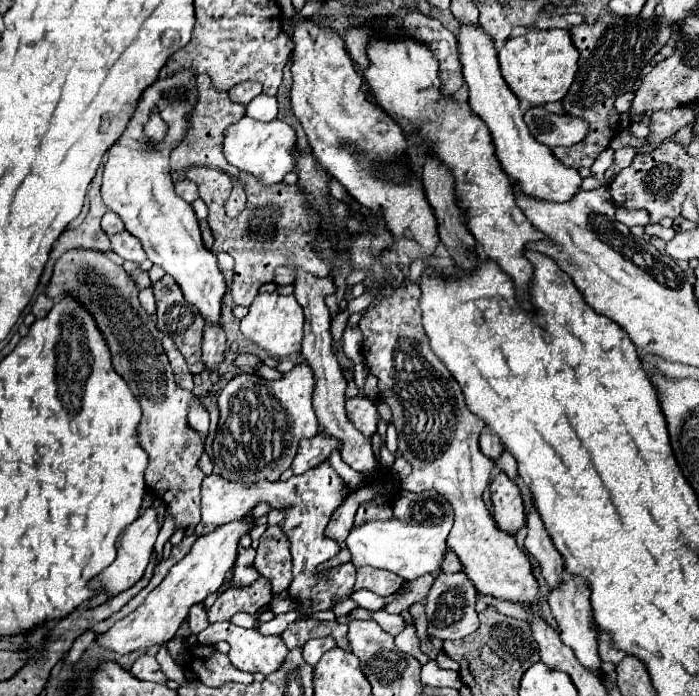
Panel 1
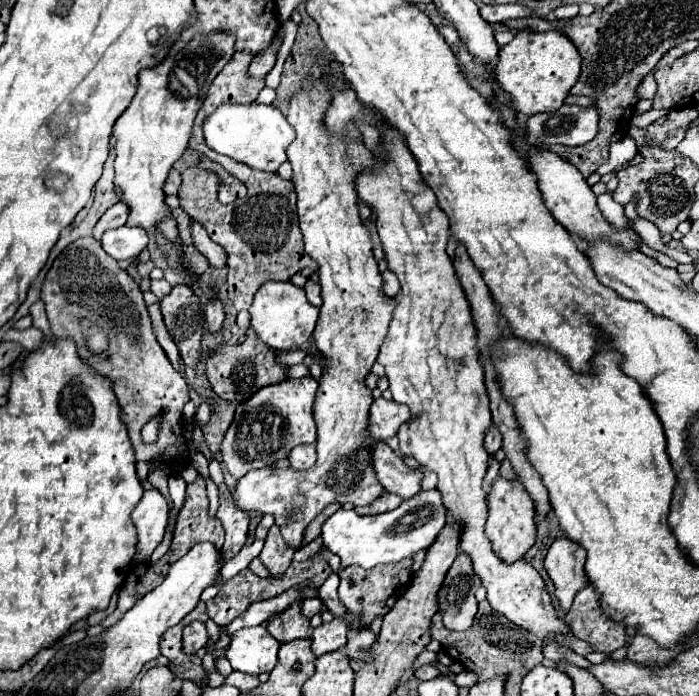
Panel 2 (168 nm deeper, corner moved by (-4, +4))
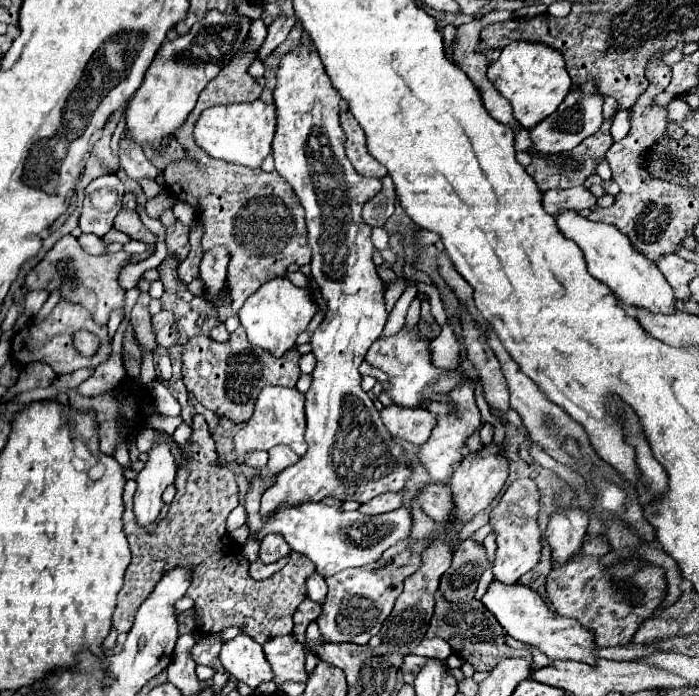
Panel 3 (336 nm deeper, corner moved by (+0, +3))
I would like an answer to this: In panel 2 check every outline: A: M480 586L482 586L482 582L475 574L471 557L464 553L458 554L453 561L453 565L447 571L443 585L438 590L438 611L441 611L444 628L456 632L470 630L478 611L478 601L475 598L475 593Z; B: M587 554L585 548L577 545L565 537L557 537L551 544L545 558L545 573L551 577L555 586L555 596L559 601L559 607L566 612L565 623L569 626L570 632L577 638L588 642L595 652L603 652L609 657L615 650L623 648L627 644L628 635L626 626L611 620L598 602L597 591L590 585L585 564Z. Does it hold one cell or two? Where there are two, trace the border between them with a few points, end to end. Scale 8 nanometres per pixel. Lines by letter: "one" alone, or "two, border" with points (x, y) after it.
A: one
B: two, border (590, 585), (583, 587), (574, 596), (568, 613)

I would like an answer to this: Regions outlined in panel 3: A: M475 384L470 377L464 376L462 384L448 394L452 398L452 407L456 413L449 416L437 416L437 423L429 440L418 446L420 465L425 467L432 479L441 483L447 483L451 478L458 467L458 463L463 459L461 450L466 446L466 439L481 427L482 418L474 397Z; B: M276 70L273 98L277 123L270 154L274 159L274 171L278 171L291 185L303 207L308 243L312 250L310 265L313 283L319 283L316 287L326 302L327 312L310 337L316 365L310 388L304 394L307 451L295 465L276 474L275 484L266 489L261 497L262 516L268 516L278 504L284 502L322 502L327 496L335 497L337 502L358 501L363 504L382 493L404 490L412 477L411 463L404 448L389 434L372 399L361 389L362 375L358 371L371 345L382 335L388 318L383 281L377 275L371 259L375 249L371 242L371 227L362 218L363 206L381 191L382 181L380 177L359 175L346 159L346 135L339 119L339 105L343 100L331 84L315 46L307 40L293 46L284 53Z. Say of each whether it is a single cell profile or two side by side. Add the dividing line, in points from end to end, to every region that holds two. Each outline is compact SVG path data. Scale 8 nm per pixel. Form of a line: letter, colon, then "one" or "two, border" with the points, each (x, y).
A: one
B: one

